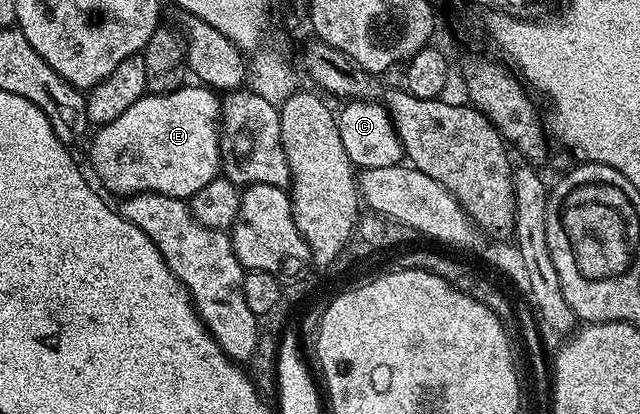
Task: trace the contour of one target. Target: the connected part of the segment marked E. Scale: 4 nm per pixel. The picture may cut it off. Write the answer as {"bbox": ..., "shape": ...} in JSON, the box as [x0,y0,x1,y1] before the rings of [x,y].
{"bbox":[90,84,222,200],"shape":[[[183,84],[179,90],[173,90],[167,94],[143,94],[140,100],[136,100],[136,104],[132,104],[132,108],[127,108],[120,116],[116,116],[116,120],[112,120],[108,124],[97,127],[93,131],[90,142],[90,162],[94,165],[94,174],[117,196],[125,196],[127,194],[163,194],[164,196],[172,196],[188,200],[196,192],[200,192],[200,188],[204,188],[204,184],[208,184],[213,178],[219,177],[220,167],[222,165],[222,143],[220,141],[220,98],[211,87],[205,84]]]}

